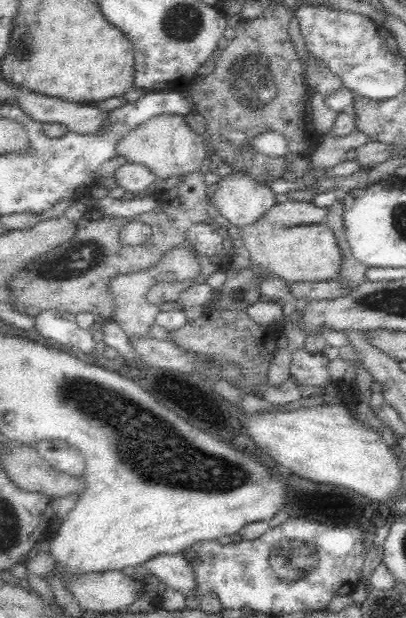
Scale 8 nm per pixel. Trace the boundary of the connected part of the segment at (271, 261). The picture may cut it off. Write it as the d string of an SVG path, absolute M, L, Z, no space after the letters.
M287 201L283 205L275 205L275 209L271 209L257 225L241 231L241 239L245 243L243 251L255 267L281 277L287 283L337 281L343 273L345 259L335 233L325 225L327 219L329 209L315 207L313 203Z

